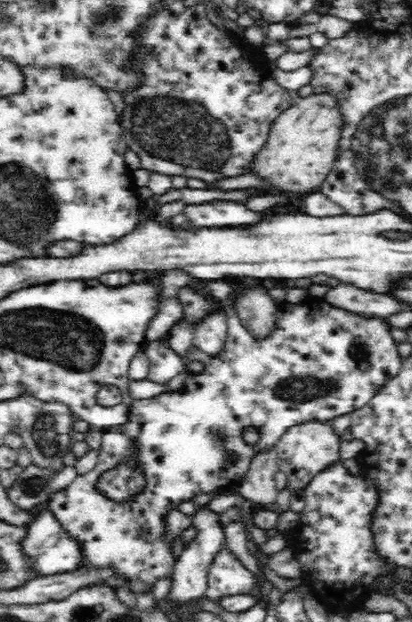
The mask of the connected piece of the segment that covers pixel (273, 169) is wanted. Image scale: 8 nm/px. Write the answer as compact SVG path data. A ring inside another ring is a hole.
M310 94L294 99L270 123L266 143L252 157L250 171L270 185L297 193L318 189L332 170L335 151L342 135L342 118L337 99L330 94Z

